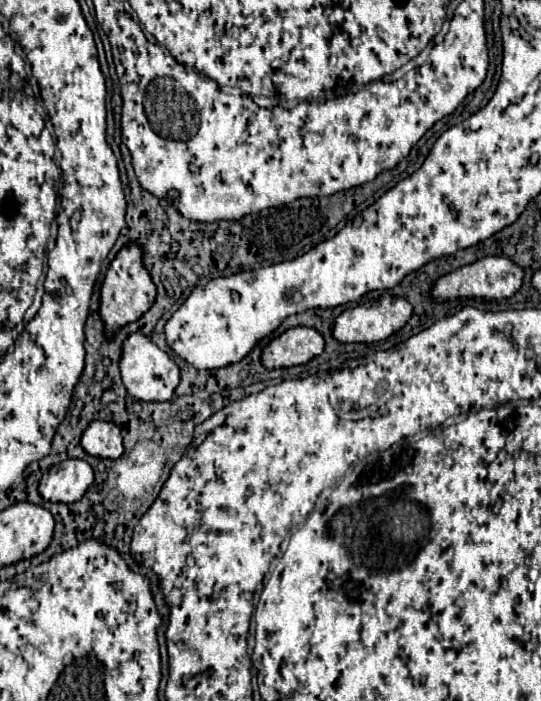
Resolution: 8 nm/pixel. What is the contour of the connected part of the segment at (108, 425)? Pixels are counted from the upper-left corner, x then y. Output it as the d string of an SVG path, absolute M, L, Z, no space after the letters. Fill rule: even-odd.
M96 420L92 422L82 436L82 448L90 456L100 456L100 458L120 458L124 452L122 446L122 434L120 428L112 422Z

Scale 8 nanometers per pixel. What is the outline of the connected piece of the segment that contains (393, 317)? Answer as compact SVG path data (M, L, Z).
M384 294L384 296L380 296L374 302L364 302L364 304L358 304L354 308L344 310L336 318L332 334L334 334L334 338L338 342L378 342L378 340L384 340L390 334L398 332L410 320L412 310L414 308L412 308L412 304L406 298Z

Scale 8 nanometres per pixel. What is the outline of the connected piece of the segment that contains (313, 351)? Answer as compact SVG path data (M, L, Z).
M290 328L272 340L262 352L262 364L268 370L290 368L310 362L324 352L324 338L316 328Z

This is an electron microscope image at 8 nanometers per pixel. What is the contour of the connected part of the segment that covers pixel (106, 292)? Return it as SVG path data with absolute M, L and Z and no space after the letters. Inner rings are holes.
M136 244L126 246L118 252L118 256L112 260L104 284L100 288L100 318L104 324L106 336L114 336L124 324L130 324L138 320L144 312L150 310L156 298L156 286L152 284L140 256L140 248Z

